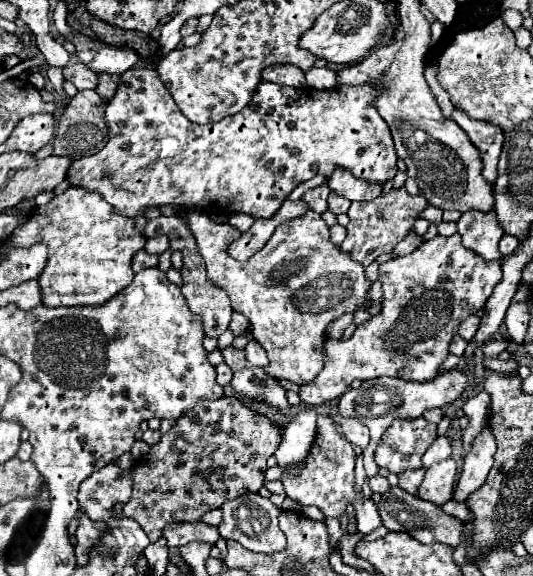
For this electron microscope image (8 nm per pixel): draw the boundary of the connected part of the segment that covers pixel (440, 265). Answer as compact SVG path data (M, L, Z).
M433 237L423 241L405 257L379 265L383 283L383 309L371 321L357 325L349 339L325 341L325 365L307 385L299 385L299 397L307 405L323 405L341 397L353 379L375 379L381 375L429 381L439 375L443 359L457 325L471 313L485 307L497 281L501 281L501 261L481 261L461 245L461 237Z

